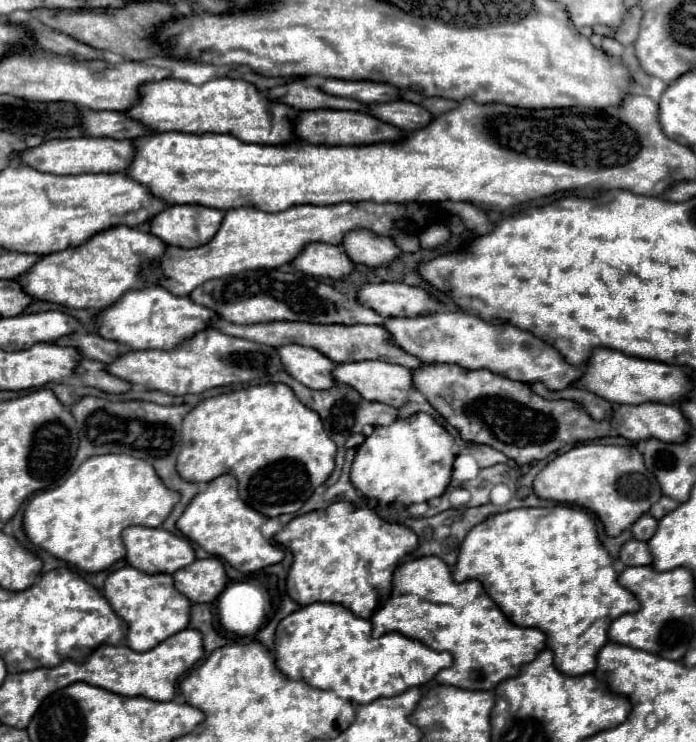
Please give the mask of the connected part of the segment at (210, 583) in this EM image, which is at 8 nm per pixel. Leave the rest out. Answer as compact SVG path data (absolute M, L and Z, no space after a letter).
M217 557L197 559L173 573L175 589L191 603L213 603L227 585L225 567Z

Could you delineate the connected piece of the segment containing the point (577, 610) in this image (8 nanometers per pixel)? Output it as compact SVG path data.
M557 505L551 509L511 509L481 521L467 533L459 547L453 579L457 583L469 579L479 581L511 623L543 631L547 647L555 655L555 667L563 675L593 673L597 653L607 643L607 629L611 621L639 609L635 595L617 583L613 561L599 543L597 527L589 513L569 505Z

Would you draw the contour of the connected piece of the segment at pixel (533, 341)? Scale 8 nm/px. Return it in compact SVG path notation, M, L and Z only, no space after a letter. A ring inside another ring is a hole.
M441 311L435 315L423 317L391 317L383 325L397 345L407 353L419 357L423 363L455 363L465 369L491 369L503 377L511 377L523 383L543 383L551 391L563 391L569 385L575 385L583 371L565 361L565 357L535 337L533 333L515 329L507 323L487 323L477 315L459 313L459 311Z

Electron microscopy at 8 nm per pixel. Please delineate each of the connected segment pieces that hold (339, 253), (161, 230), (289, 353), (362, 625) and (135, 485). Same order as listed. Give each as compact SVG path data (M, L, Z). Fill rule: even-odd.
M309 245L293 265L307 275L327 279L343 279L355 271L355 263L341 245Z
M173 205L151 219L151 233L167 245L195 249L207 245L219 231L225 213L203 205Z
M285 345L279 347L281 361L297 381L311 389L331 389L337 385L335 381L335 367L337 363L329 357L323 357L317 349L303 347L303 345Z
M335 603L305 605L287 615L277 625L275 633L275 665L285 677L293 681L305 681L315 689L337 691L343 699L355 705L371 703L379 697L393 697L395 693L403 693L411 687L423 687L441 669L451 667L451 661L453 659L449 653L435 653L433 649L427 649L427 645L423 645L421 641L411 641L401 633L387 633L375 639L371 637L371 621L355 617L349 609Z
M97 455L87 459L59 487L45 489L29 499L23 515L23 531L35 547L47 551L49 555L77 567L83 573L99 573L125 557L125 547L121 543L121 531L125 527L159 527L175 501L179 501L179 493L169 491L147 461L127 455Z

